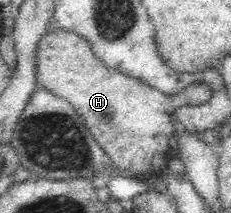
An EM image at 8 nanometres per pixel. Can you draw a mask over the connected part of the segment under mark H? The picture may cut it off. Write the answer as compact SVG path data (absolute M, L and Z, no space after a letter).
M48 31L38 45L36 66L38 86L43 86L53 95L66 99L75 106L84 125L106 154L111 169L134 176L141 173L155 176L168 168L168 162L172 157L167 153L173 151L170 150L170 138L173 137L175 131L171 123L171 113L183 105L201 105L211 97L210 86L206 82L193 83L174 96L162 94L158 89L151 88L137 78L107 67L95 55L86 39L73 31Z

